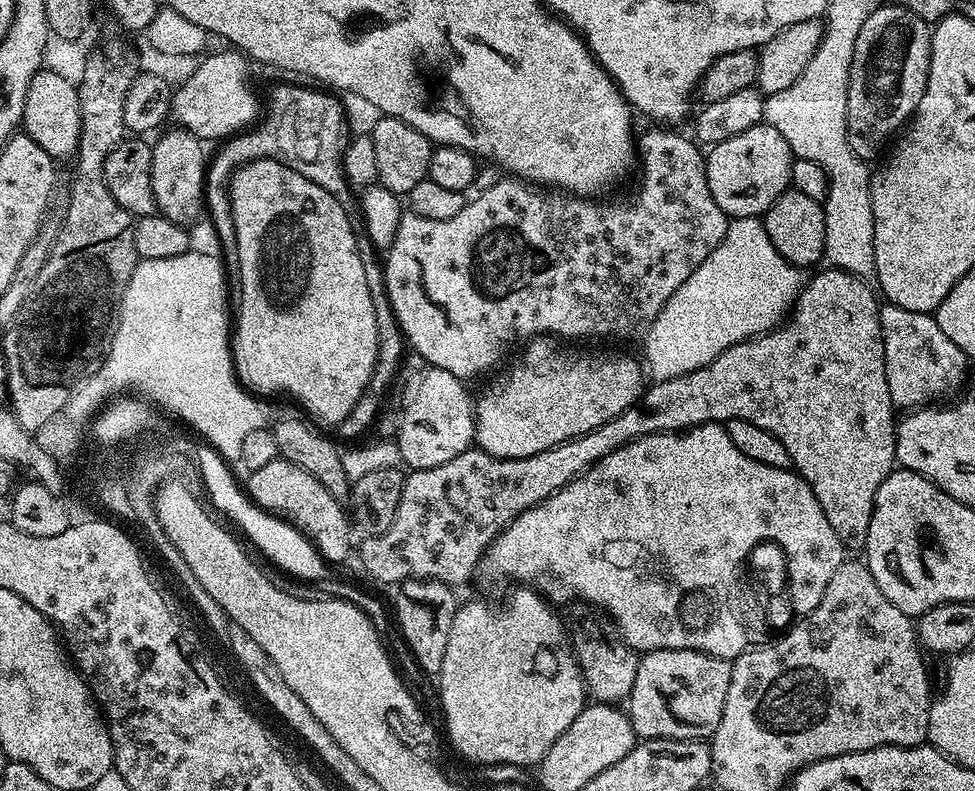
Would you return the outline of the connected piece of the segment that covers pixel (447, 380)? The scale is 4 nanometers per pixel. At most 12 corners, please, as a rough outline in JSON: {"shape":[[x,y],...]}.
{"shape":[[429,367],[398,437],[412,470],[473,447],[474,400]]}

